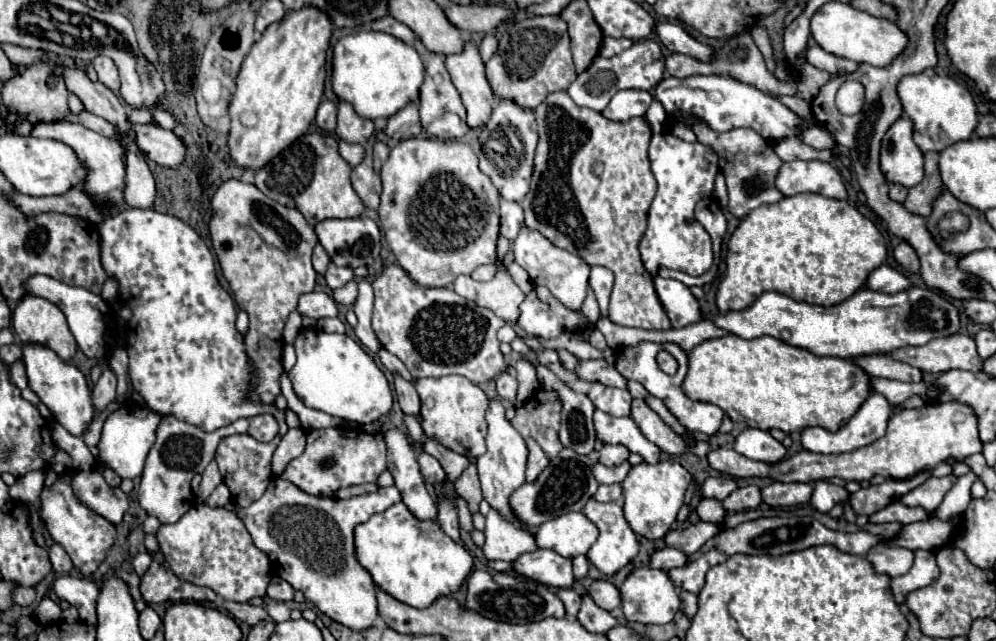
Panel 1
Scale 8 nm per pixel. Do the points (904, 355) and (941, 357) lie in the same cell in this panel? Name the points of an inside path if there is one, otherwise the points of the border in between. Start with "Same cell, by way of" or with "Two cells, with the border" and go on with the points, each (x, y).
Same cell, by way of (918, 362)

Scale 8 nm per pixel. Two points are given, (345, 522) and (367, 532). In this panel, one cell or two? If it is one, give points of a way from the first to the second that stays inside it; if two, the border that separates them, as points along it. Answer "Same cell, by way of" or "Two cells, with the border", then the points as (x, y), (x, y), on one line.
Two cells, with the border (377, 588), (370, 572), (360, 565), (356, 557), (354, 531), (358, 525), (368, 521), (372, 515), (384, 512), (388, 507), (402, 502)

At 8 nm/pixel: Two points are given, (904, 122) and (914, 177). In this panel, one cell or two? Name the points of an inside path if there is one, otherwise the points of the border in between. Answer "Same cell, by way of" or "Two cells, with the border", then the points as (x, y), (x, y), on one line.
Same cell, by way of (905, 163)

